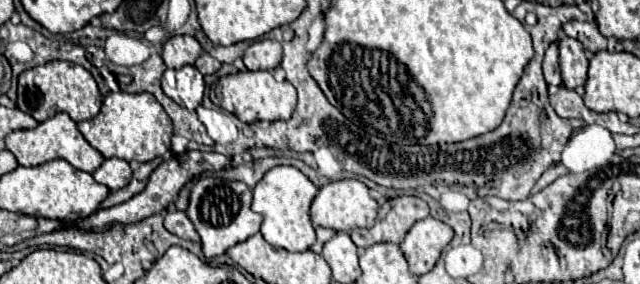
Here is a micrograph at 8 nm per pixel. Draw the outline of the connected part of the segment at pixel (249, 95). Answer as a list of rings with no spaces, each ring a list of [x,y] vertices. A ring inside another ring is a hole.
[[[237,72],[229,74],[217,80],[217,84],[211,90],[211,102],[221,106],[223,110],[235,114],[241,122],[255,122],[255,120],[289,120],[295,104],[297,104],[297,92],[291,82],[277,82],[271,72]]]

